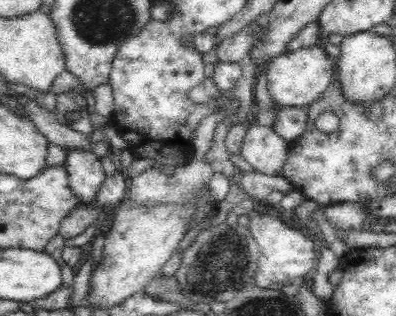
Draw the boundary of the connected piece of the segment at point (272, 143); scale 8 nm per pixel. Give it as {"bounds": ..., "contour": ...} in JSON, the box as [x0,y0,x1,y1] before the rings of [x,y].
{"bounds":[242,125,290,175],"contour":[[[248,125],[246,138],[242,143],[242,158],[257,172],[268,175],[282,174],[290,142],[282,139],[271,128],[262,125]]]}

